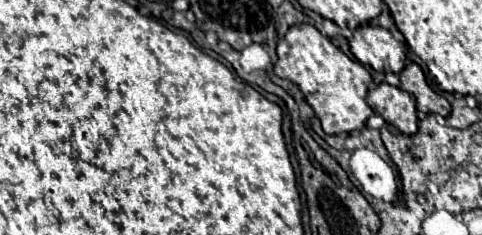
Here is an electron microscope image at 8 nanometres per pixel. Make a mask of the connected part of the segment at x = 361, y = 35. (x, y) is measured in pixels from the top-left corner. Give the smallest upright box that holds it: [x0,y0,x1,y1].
[350,26,406,72]

